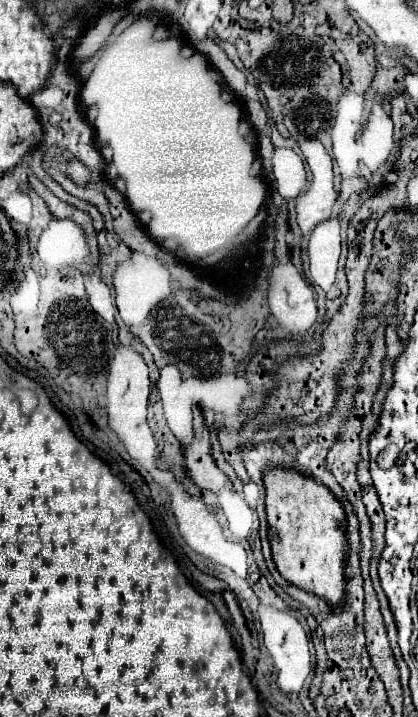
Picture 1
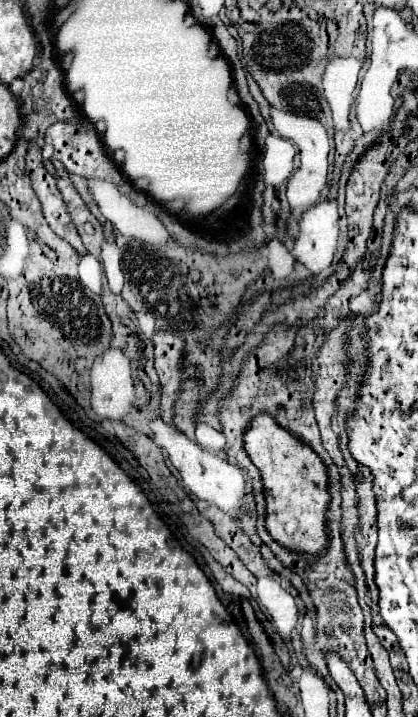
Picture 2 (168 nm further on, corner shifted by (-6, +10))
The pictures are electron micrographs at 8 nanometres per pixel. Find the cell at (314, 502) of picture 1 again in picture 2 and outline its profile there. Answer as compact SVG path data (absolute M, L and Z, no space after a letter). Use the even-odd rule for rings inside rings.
M259 414L245 434L245 450L261 470L267 500L267 530L287 550L319 558L327 554L327 510L329 476L323 460L293 434L283 430L271 416Z

